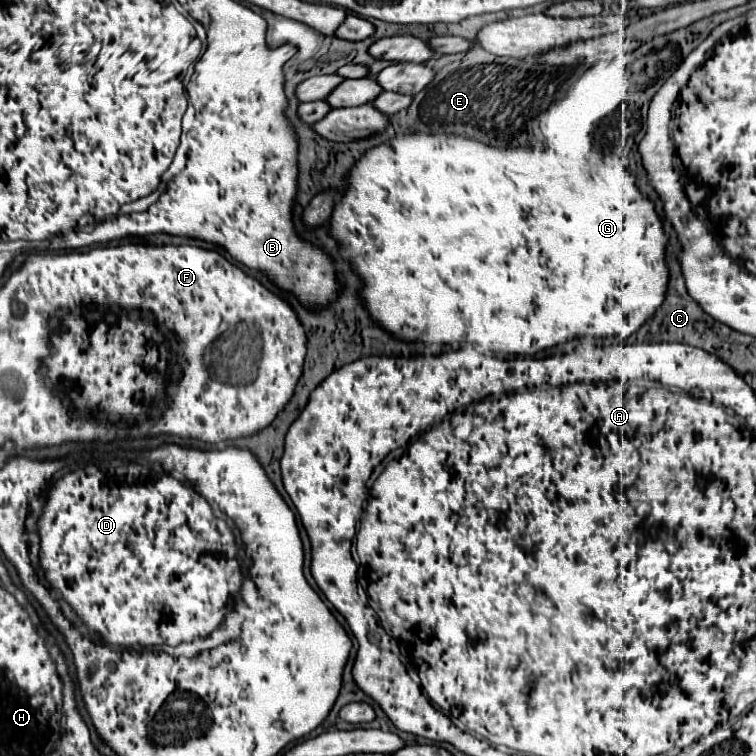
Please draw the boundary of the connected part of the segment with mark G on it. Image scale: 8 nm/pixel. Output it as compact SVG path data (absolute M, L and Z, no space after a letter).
M402 135L386 145L370 149L356 163L350 173L350 187L340 199L340 205L334 207L330 233L342 243L342 249L350 255L352 267L366 283L362 297L370 315L374 315L382 327L394 331L394 335L402 335L406 341L414 341L418 337L426 343L472 341L492 351L534 355L574 337L614 335L626 339L636 333L638 327L660 307L668 283L668 269L664 263L664 245L668 237L662 229L660 217L646 195L636 189L634 177L616 155L608 155L604 165L596 165L594 157L590 163L584 163L570 153L560 157L550 151L536 149L496 149L458 135Z

